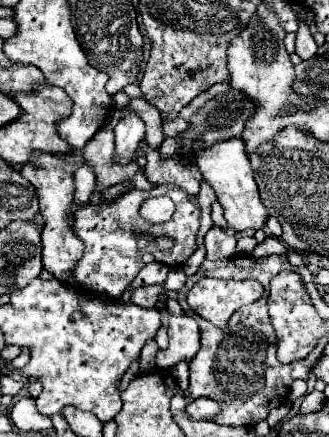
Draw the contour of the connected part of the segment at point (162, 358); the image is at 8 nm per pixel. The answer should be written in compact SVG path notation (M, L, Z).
M169 315L169 347L157 353L157 365L175 367L179 361L191 361L199 351L199 325L191 315Z

